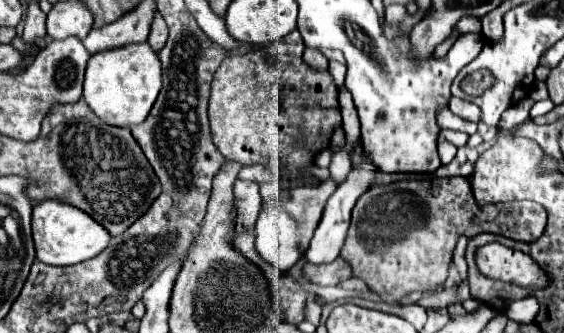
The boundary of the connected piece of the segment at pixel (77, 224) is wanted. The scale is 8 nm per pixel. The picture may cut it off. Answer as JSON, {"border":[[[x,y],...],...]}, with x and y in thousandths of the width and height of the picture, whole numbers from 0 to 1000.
{"border":[[[78,598],[57,628],[57,700],[64,772],[82,796],[110,796],[110,802],[170,772],[191,742],[199,718],[199,706],[174,664],[160,658],[160,646],[138,634],[138,622],[128,622],[99,598]]]}

